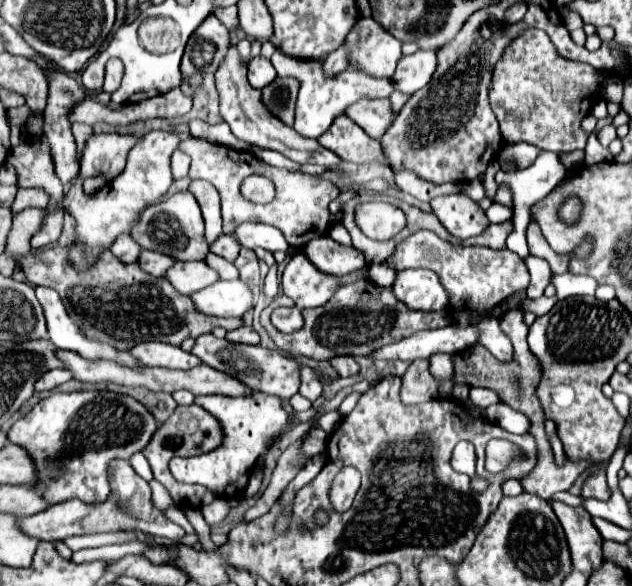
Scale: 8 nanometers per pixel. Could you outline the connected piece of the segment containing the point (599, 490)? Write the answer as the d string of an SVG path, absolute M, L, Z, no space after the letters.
M594 470L594 474L590 474L586 480L584 480L584 486L582 486L582 496L588 498L596 498L596 500L608 500L610 498L610 488L606 484L606 474L602 470Z

